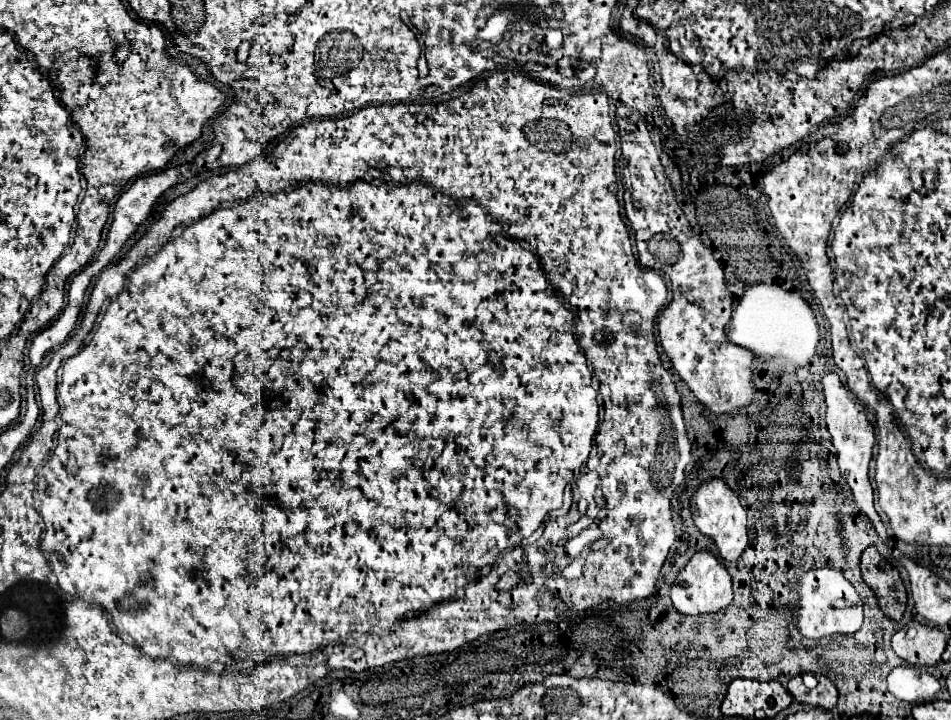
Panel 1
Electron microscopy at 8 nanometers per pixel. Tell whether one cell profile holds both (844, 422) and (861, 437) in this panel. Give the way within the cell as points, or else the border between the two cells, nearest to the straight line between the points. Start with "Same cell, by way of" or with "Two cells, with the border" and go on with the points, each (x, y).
Same cell, by way of (851, 431)

